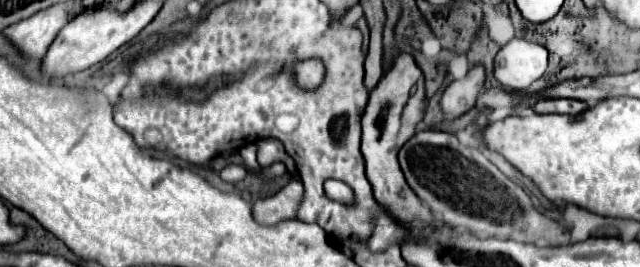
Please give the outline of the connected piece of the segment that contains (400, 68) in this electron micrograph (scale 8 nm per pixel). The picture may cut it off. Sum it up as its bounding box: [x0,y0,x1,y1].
[362,53,434,223]

